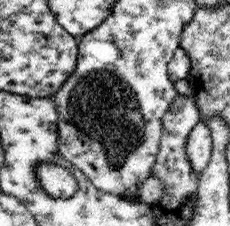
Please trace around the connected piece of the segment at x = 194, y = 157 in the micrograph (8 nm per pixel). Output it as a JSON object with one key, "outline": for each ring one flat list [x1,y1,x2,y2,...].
{"outline":[[201,121,192,127,186,142,186,154,194,173,202,173,210,163,213,150,213,139,209,126]]}

